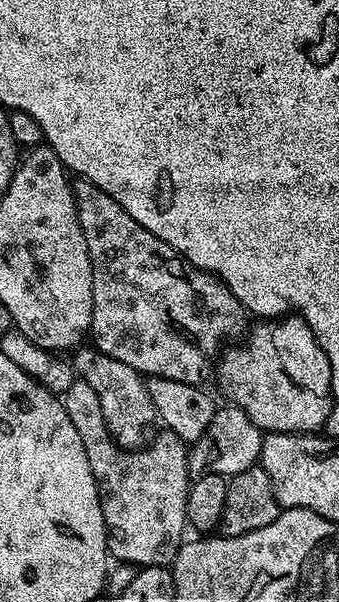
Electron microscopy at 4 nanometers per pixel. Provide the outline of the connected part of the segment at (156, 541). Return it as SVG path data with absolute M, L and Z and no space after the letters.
M74 381L64 391L62 402L66 409L66 417L74 421L74 429L78 429L78 437L82 437L82 445L90 463L90 469L96 478L96 488L100 491L102 517L108 530L108 554L113 560L131 563L137 569L142 567L159 567L175 560L177 551L185 538L186 501L190 486L190 472L186 462L186 444L175 437L169 438L168 447L152 447L147 449L125 449L116 444L116 440L108 434L108 426L104 423L104 414L98 401L98 393L90 389L83 381Z

